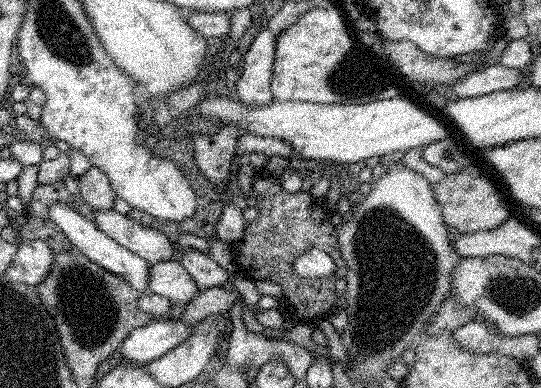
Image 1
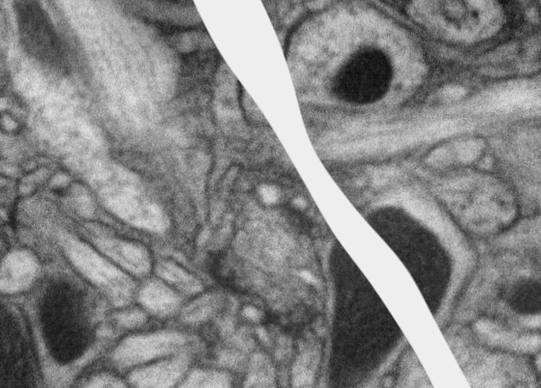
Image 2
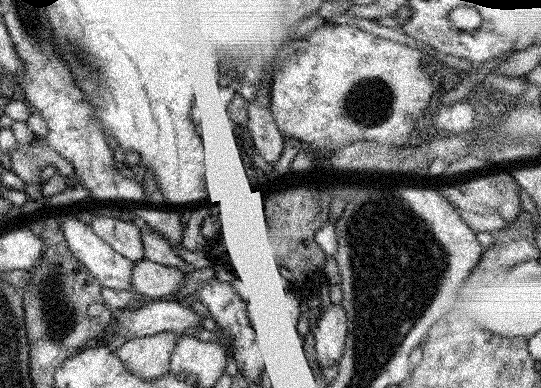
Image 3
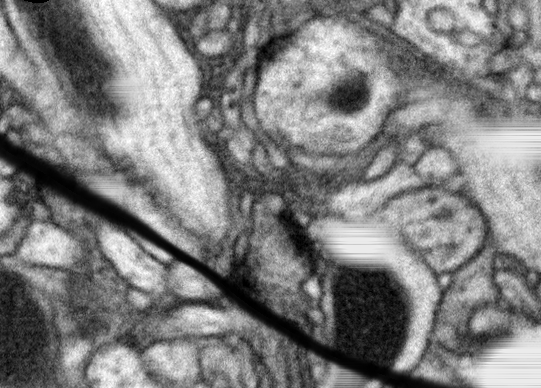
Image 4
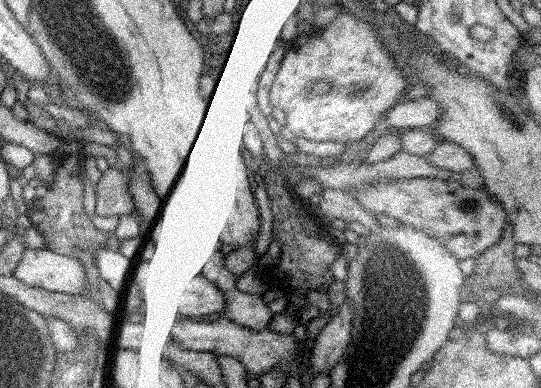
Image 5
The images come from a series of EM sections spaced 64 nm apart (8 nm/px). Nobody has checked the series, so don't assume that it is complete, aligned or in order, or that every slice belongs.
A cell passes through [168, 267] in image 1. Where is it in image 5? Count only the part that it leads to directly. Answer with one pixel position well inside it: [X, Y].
[191, 297]

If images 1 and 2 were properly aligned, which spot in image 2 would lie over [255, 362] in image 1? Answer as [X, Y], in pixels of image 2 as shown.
[239, 371]

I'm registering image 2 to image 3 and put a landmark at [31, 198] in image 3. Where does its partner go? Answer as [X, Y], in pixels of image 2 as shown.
[23, 182]

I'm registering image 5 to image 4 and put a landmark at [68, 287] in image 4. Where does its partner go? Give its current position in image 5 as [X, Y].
[67, 307]

